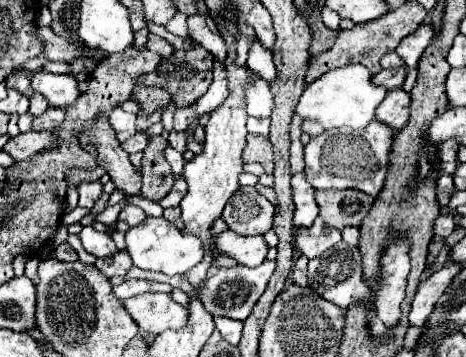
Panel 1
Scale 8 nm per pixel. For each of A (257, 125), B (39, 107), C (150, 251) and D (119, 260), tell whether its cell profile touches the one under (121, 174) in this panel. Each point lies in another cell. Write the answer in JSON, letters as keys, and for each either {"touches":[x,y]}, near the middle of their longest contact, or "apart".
{"A":"apart","B":"apart","C":"apart","D":"apart"}

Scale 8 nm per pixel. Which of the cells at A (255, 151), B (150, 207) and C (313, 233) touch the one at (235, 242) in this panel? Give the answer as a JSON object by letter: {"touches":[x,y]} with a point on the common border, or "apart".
{"A":"apart","B":"apart","C":"apart"}

